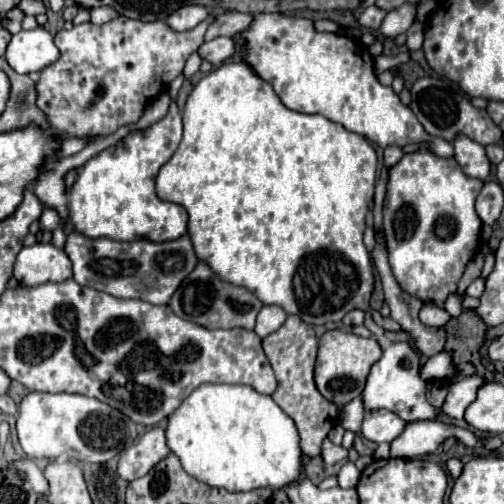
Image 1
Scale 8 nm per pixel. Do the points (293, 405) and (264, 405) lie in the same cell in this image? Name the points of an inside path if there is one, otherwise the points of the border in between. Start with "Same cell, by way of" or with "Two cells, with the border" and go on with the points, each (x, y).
Two cells, with the border (271, 395), (271, 398), (283, 409), (283, 412), (286, 412), (287, 416), (290, 416), (293, 422), (295, 422), (303, 454)

